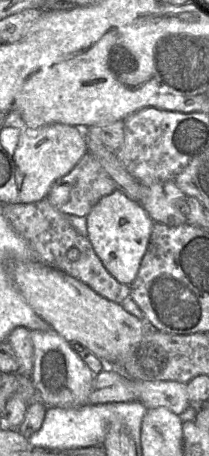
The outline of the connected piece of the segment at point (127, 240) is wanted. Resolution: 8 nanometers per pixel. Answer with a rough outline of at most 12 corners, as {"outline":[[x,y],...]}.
{"outline":[[118,189],[88,213],[104,267],[132,284],[155,222]]}

